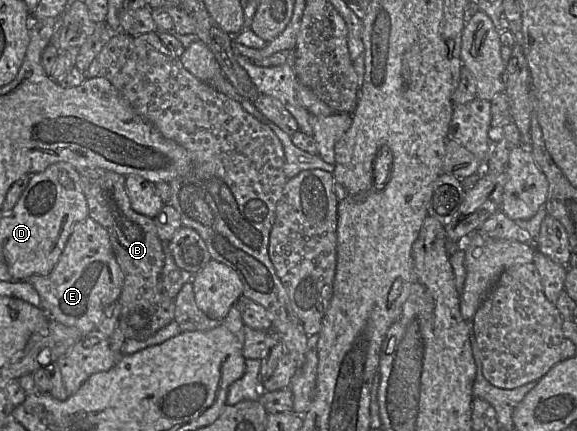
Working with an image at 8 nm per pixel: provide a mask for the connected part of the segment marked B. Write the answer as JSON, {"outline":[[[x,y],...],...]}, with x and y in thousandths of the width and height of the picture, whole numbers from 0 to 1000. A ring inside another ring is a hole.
{"outline":[[[175,390],[135,392],[151,464],[154,501],[187,538],[201,603],[210,622],[215,659],[205,694],[208,705],[206,756],[220,787],[250,791],[302,742],[303,696],[293,689],[279,657],[286,592],[274,550],[269,513],[231,487],[217,436],[217,408]]]}

